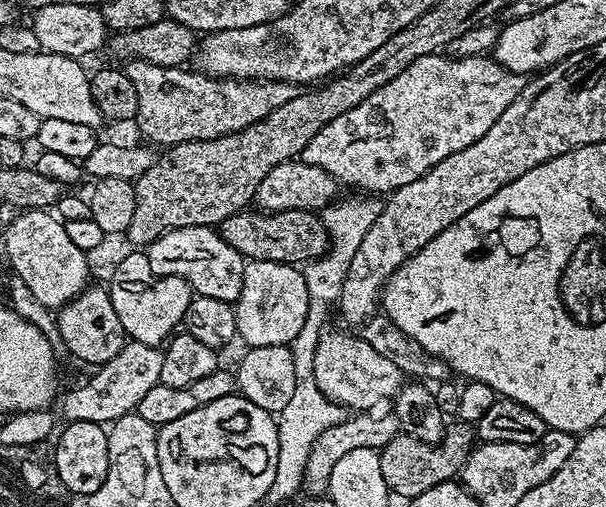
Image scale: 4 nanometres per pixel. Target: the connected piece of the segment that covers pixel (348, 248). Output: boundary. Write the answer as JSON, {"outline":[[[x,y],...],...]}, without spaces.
{"outline":[[[340,198],[338,201],[329,203],[322,208],[321,218],[327,230],[329,250],[326,255],[322,255],[319,259],[311,260],[310,263],[302,268],[305,285],[308,286],[308,291],[316,304],[338,304],[341,285],[345,285],[345,277],[347,276],[349,265],[353,261],[353,253],[357,253],[365,233],[369,233],[373,221],[377,221],[377,217],[383,212],[384,200],[382,198],[359,198],[363,199]]]}

